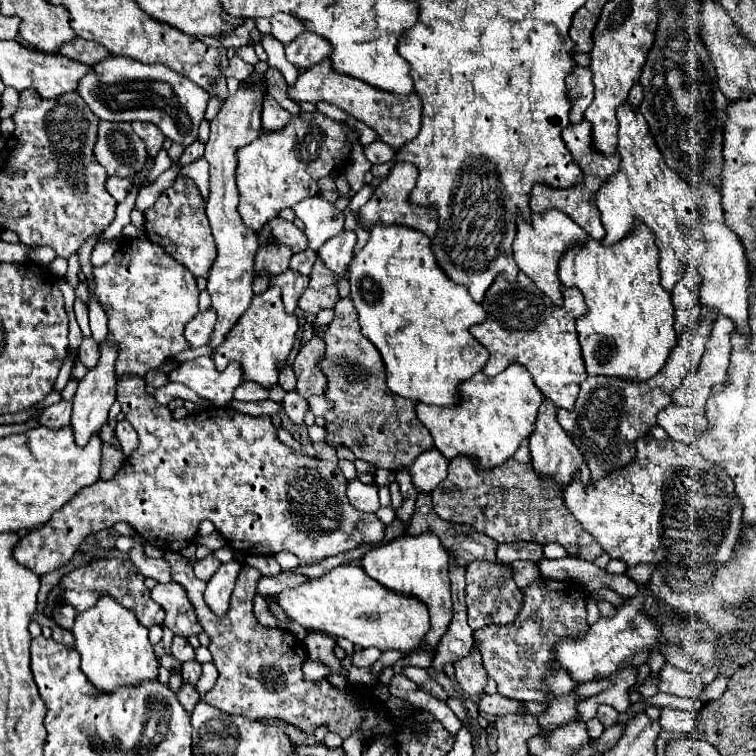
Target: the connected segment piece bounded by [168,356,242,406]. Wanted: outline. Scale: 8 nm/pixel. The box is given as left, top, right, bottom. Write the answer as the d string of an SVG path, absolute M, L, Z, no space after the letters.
M200 356L190 362L178 364L170 374L168 382L180 382L214 406L228 406L232 402L232 392L242 384L240 364L230 364L224 372L218 372L210 356Z

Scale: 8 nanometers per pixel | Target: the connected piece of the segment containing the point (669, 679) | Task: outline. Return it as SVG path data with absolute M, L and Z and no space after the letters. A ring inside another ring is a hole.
M666 664L660 670L660 692L680 696L680 698L698 698L702 694L702 682L698 674L678 670Z

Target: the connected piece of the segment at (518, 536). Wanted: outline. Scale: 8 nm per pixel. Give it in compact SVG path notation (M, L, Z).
M528 440L516 450L516 454L502 466L490 472L478 472L476 464L468 458L454 458L448 466L446 480L432 492L434 512L448 522L470 524L478 532L488 534L496 542L558 542L562 544L570 556L592 562L602 554L602 548L584 528L580 528L578 520L564 506L564 498L554 480L542 480L530 462Z

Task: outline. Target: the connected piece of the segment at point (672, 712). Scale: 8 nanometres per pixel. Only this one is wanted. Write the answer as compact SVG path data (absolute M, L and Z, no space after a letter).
M662 708L660 726L668 732L690 734L696 728L696 714L686 710L676 710L676 708Z

